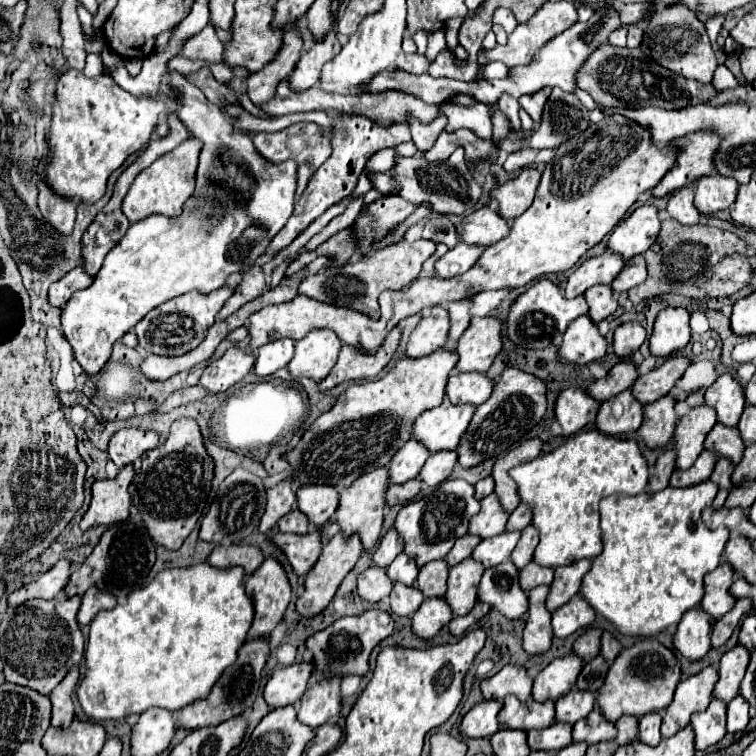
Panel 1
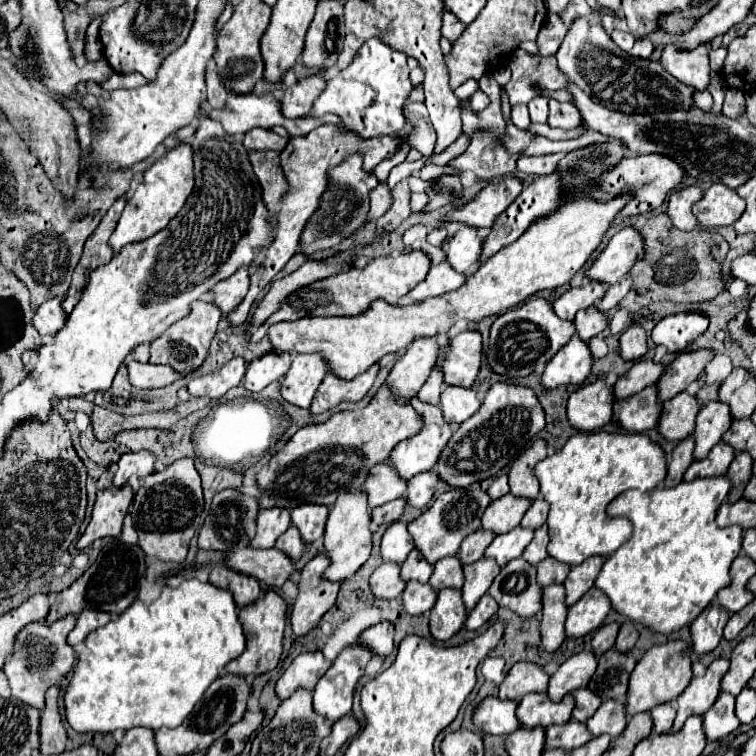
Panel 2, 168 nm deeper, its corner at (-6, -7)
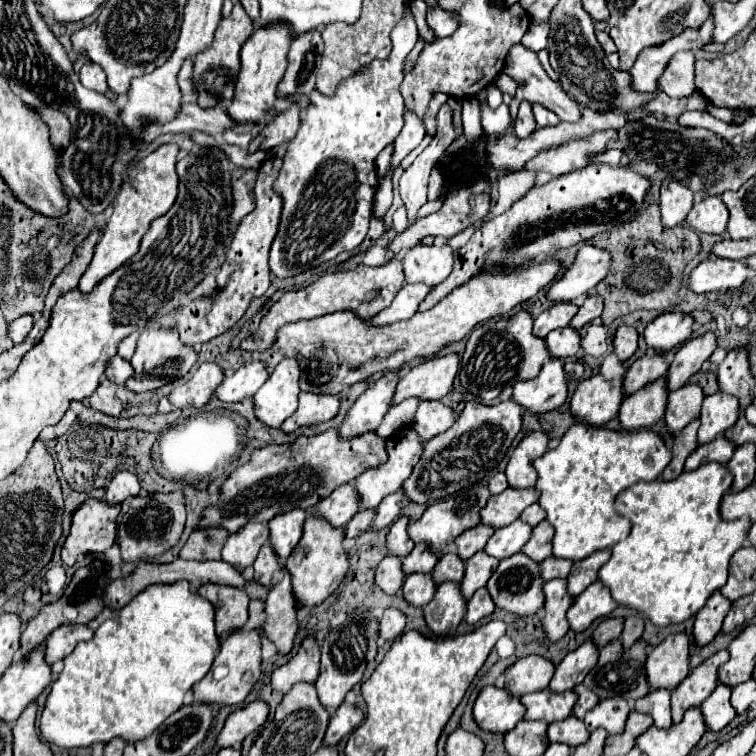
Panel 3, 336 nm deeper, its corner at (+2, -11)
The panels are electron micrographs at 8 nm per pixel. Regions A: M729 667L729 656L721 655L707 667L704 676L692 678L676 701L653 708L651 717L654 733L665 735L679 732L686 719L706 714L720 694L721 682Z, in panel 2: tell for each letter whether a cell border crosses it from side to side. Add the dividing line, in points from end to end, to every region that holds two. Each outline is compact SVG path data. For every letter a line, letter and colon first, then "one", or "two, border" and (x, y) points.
A: two, border (674, 702), (676, 711), (670, 729), (671, 732)

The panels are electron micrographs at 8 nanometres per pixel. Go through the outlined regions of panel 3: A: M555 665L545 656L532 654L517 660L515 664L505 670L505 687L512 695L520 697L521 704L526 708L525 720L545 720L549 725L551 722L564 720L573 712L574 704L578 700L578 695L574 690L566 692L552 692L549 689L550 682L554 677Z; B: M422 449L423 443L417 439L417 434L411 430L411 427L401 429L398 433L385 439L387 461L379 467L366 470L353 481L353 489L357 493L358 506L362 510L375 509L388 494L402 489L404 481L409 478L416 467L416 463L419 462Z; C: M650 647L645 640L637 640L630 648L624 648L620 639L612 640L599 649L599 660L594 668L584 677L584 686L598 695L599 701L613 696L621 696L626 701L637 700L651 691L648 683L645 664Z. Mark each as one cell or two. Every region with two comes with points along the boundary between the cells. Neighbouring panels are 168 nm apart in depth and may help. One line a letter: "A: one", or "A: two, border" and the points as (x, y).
A: two, border (548, 687), (524, 693), (520, 697)
B: one
C: one

